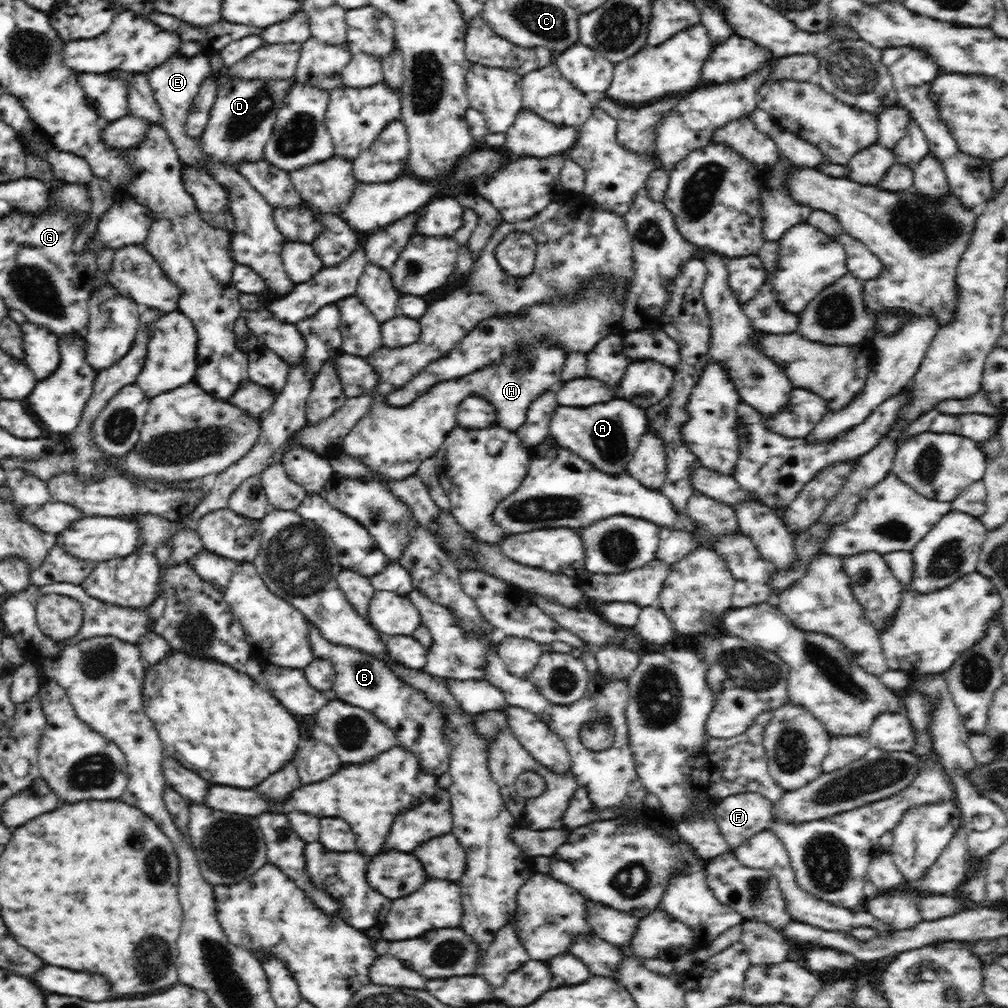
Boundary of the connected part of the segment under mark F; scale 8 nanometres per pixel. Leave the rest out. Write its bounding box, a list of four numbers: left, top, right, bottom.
[713,792,773,849]

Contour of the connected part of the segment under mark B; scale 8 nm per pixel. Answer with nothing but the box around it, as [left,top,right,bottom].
[310,623,453,777]

